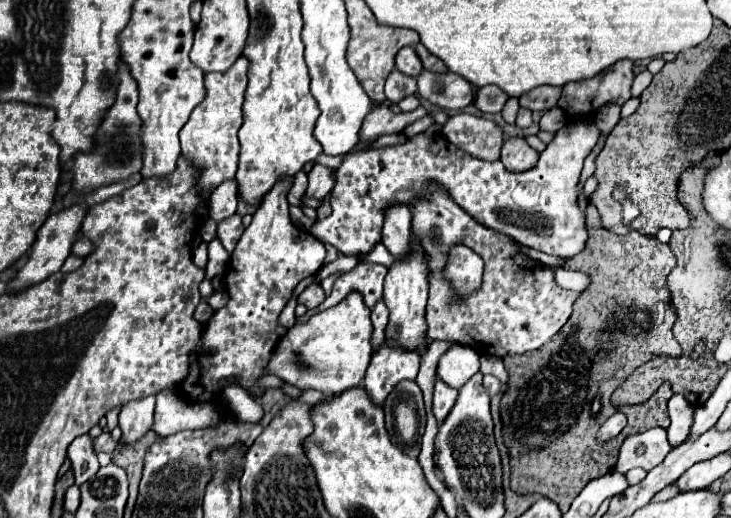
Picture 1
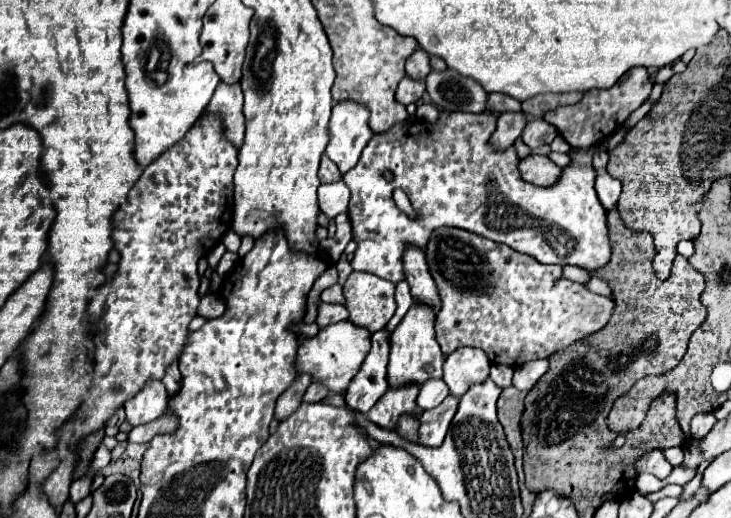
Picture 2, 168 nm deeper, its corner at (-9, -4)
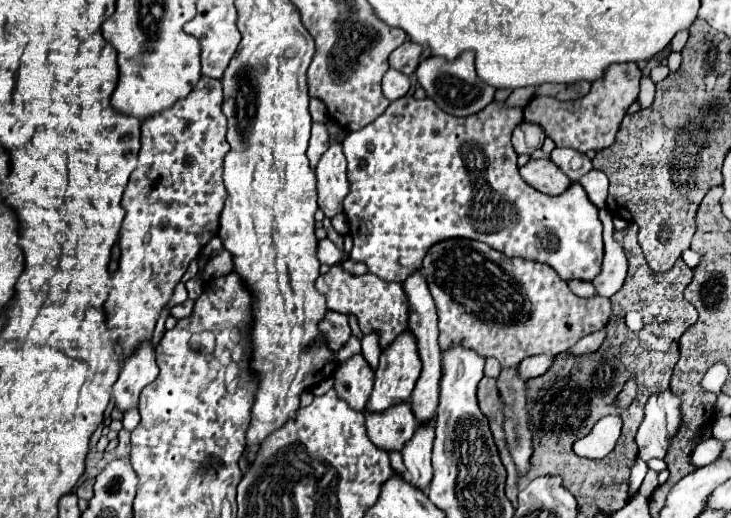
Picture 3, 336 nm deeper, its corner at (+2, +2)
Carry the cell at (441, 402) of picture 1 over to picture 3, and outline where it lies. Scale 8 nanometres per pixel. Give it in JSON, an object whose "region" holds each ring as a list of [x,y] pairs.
{"region":[[[434,422],[428,424],[428,428],[416,428],[412,440],[408,440],[408,446],[404,446],[402,452],[404,464],[408,468],[406,482],[418,490],[426,490],[432,480],[432,466],[430,466],[432,436],[434,436]]]}

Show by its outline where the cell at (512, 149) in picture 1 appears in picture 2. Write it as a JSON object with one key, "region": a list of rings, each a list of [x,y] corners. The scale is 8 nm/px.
{"region":[[[529,154],[527,158],[519,160],[519,172],[521,178],[531,184],[549,186],[551,182],[555,182],[555,178],[559,178],[561,168],[555,162],[551,162],[547,156]]]}

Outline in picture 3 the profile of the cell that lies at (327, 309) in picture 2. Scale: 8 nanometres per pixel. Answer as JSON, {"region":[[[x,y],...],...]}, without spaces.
{"region":[[[326,312],[324,320],[320,322],[320,330],[332,352],[340,352],[344,348],[344,344],[348,342],[348,338],[352,336],[348,318],[340,316],[338,312]]]}

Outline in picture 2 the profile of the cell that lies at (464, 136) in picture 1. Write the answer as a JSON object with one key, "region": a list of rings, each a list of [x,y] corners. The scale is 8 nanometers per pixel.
{"region":[[[513,112],[501,114],[499,120],[497,120],[497,130],[489,138],[489,146],[493,146],[495,150],[507,150],[521,136],[525,124],[527,122],[525,122],[521,112],[517,112],[517,114],[513,114]]]}

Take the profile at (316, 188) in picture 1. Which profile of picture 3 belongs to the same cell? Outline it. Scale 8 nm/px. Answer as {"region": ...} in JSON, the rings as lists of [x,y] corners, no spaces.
{"region":[[[312,124],[312,138],[310,138],[310,146],[308,146],[308,160],[310,166],[316,168],[316,160],[320,160],[320,156],[328,150],[330,146],[330,134],[326,124]]]}

